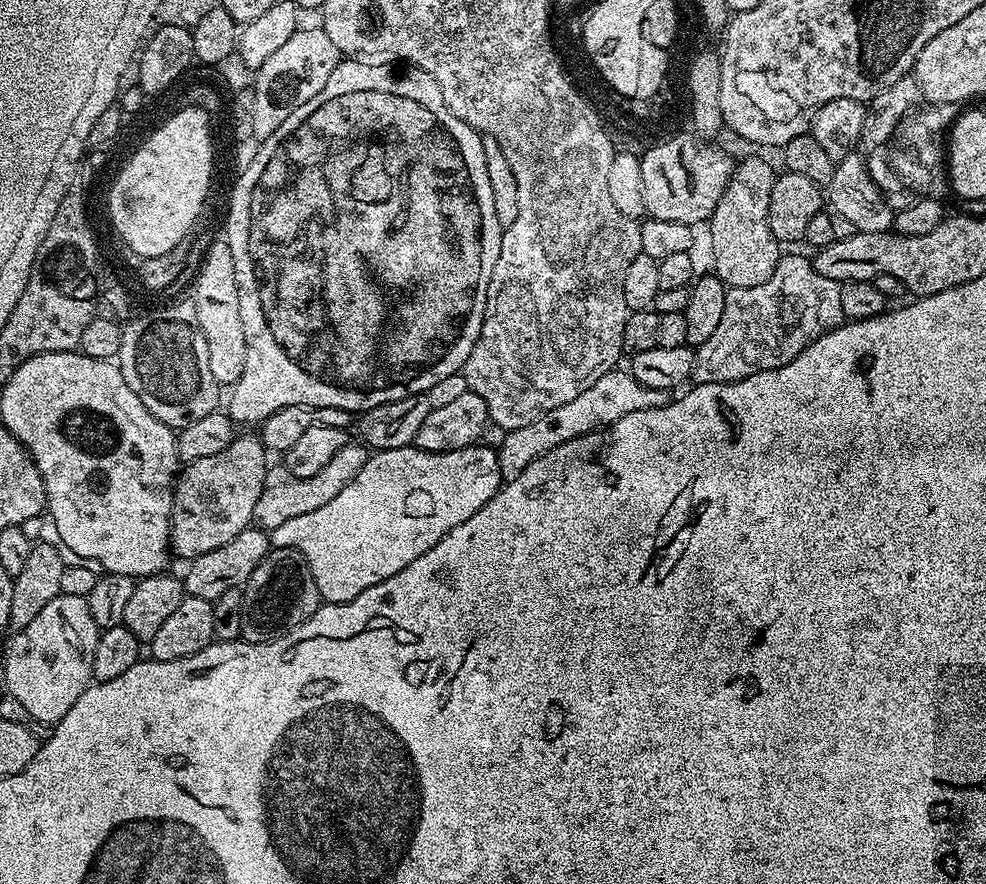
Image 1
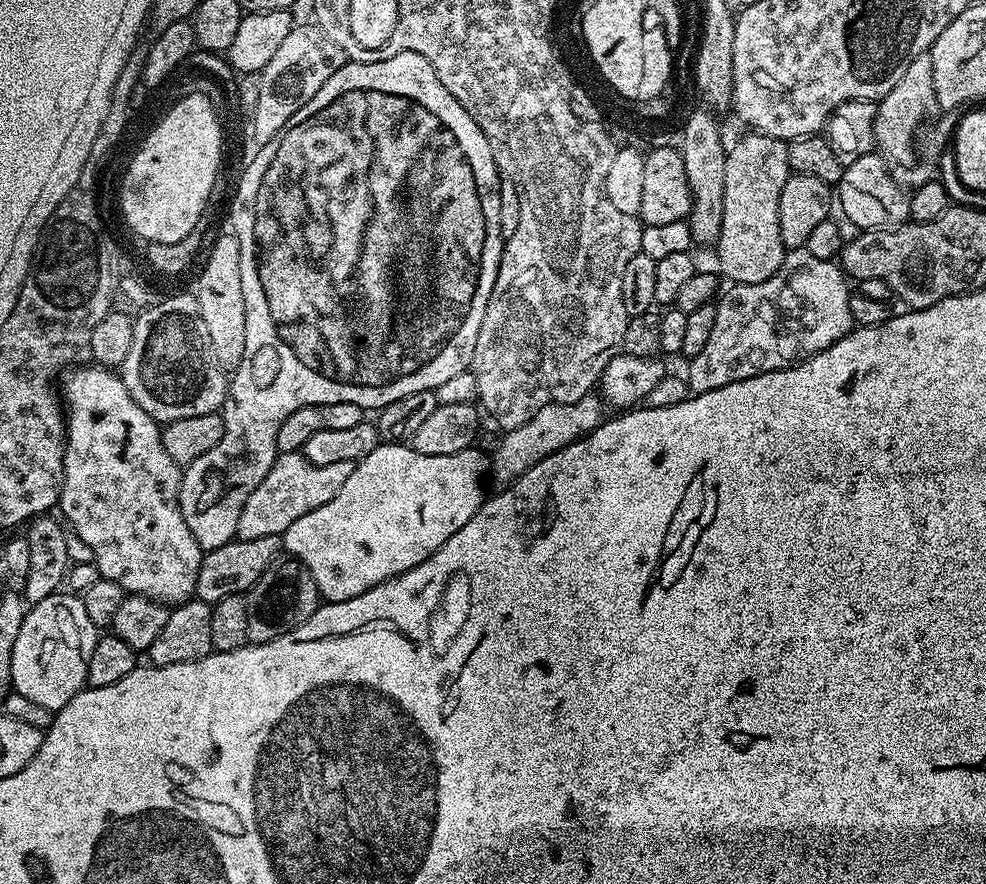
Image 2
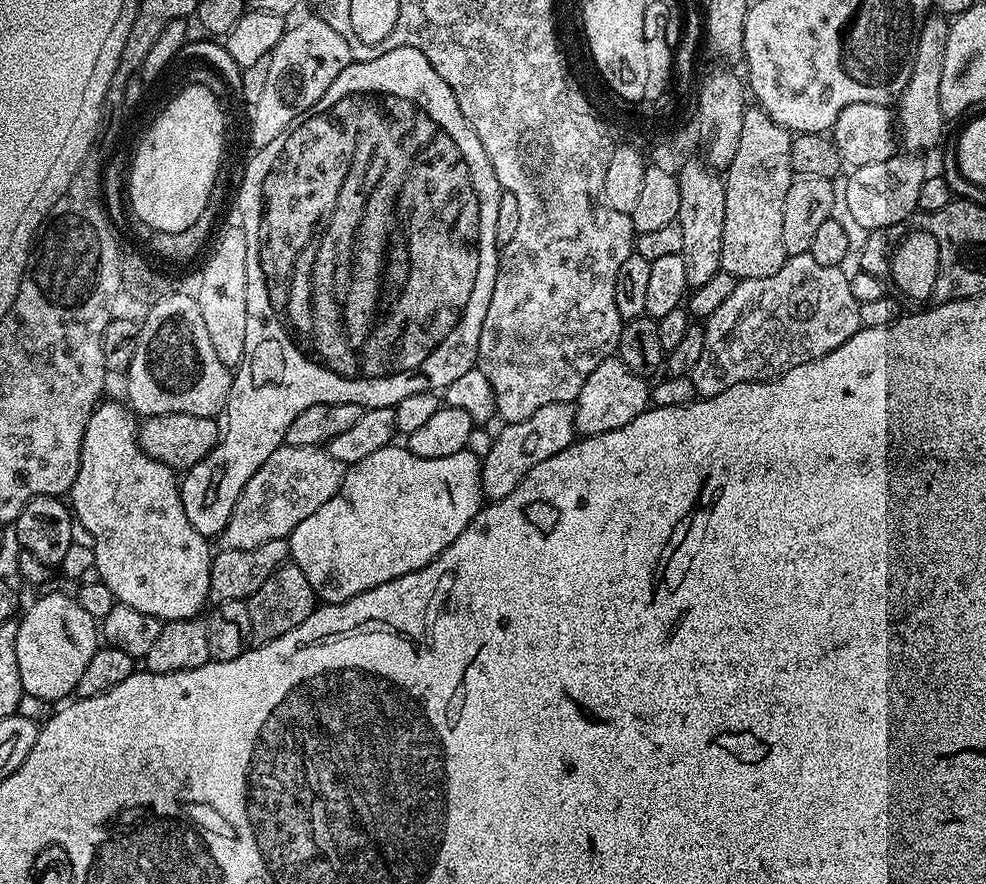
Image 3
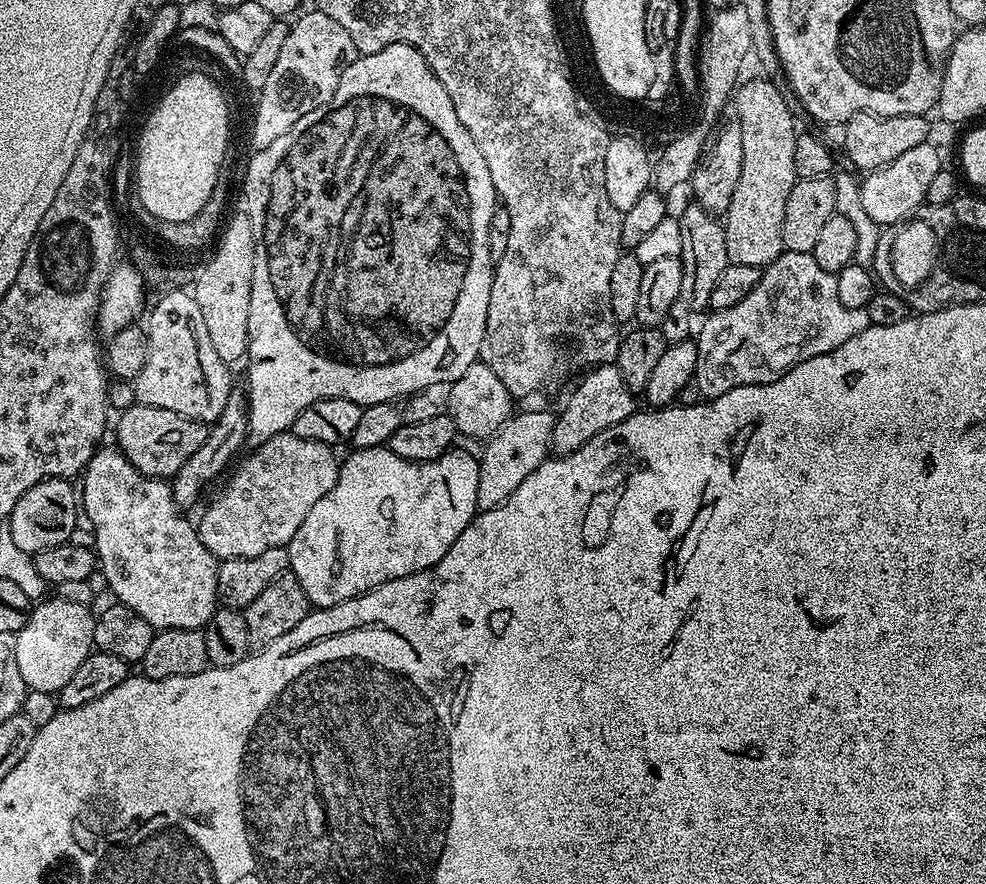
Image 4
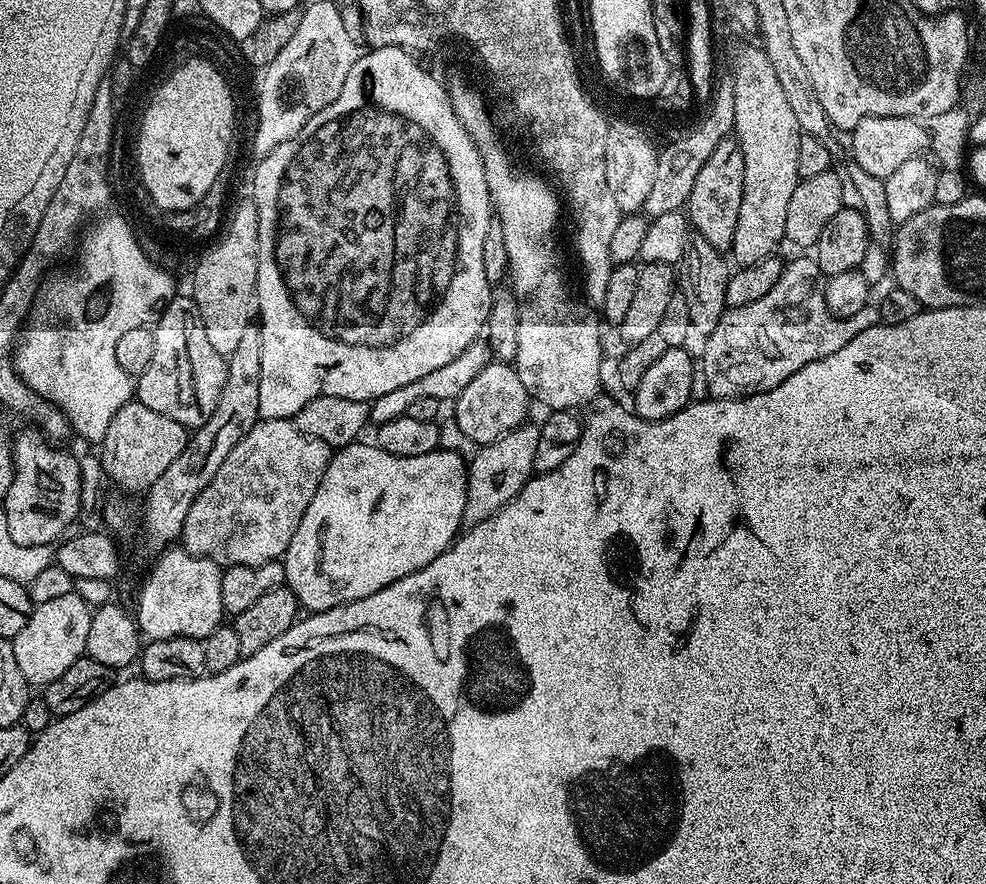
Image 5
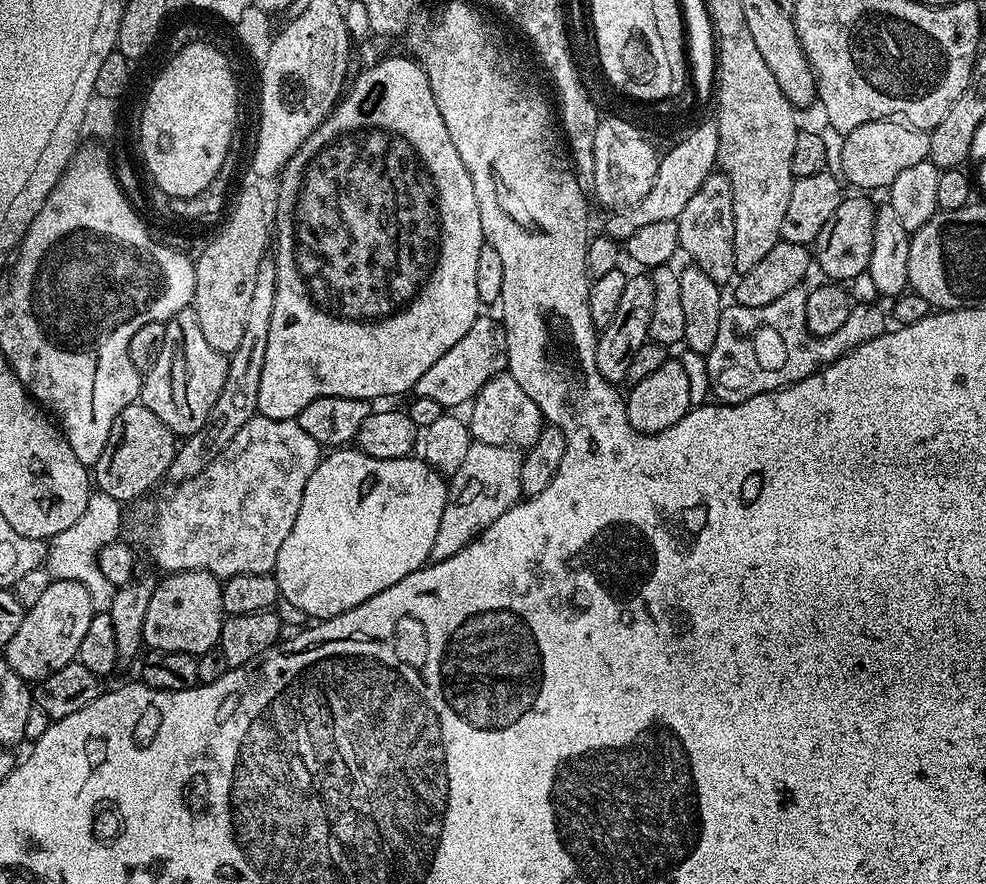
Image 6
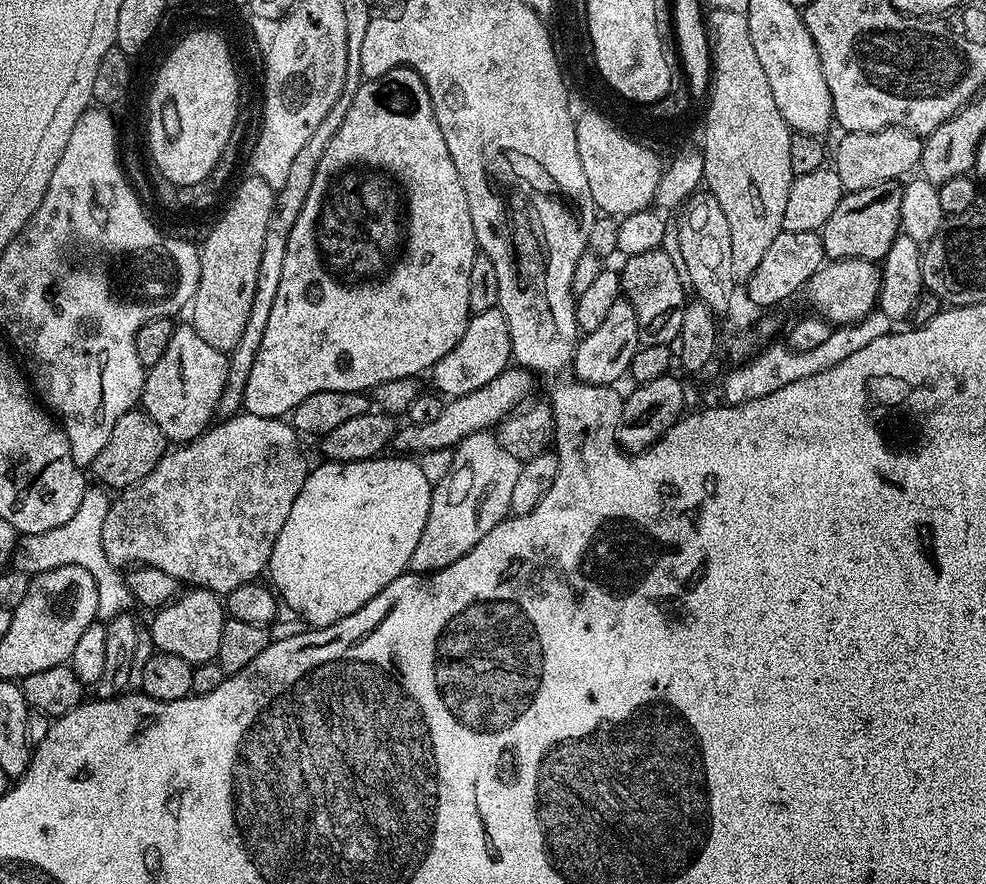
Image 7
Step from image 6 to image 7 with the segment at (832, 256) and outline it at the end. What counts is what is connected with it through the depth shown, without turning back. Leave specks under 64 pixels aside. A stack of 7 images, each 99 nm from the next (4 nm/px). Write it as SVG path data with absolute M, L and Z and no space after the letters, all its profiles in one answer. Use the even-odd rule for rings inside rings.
M897 181L882 182L866 190L845 192L834 214L826 218L820 237L828 260L883 261L896 236L901 235L903 187Z

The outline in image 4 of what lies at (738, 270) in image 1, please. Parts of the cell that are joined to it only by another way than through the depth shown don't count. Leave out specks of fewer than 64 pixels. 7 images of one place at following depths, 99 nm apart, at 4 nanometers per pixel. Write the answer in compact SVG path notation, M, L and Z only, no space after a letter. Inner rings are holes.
M745 79L734 93L734 115L742 122L742 175L738 177L738 187L734 190L734 198L730 198L730 206L722 223L728 263L754 266L763 270L774 263L784 251L782 218L786 214L786 198L790 198L790 190L798 179L794 170L794 142L798 127L796 128L796 120L792 117L783 94L772 85L773 81L761 79Z

